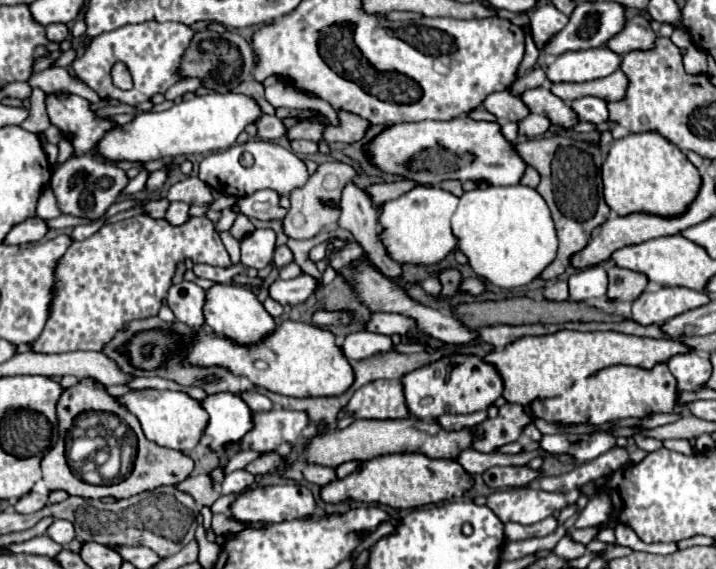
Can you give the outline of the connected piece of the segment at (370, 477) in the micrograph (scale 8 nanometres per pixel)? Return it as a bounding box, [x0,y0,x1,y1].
[321,454,473,508]

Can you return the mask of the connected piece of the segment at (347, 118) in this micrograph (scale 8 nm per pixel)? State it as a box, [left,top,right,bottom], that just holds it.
[283,110,371,144]

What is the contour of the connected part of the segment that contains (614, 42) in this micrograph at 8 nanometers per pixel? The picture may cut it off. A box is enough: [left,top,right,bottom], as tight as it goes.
[607,16,655,56]

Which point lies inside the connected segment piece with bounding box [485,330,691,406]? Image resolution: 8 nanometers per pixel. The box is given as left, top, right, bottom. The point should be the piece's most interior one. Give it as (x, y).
(533, 367)

